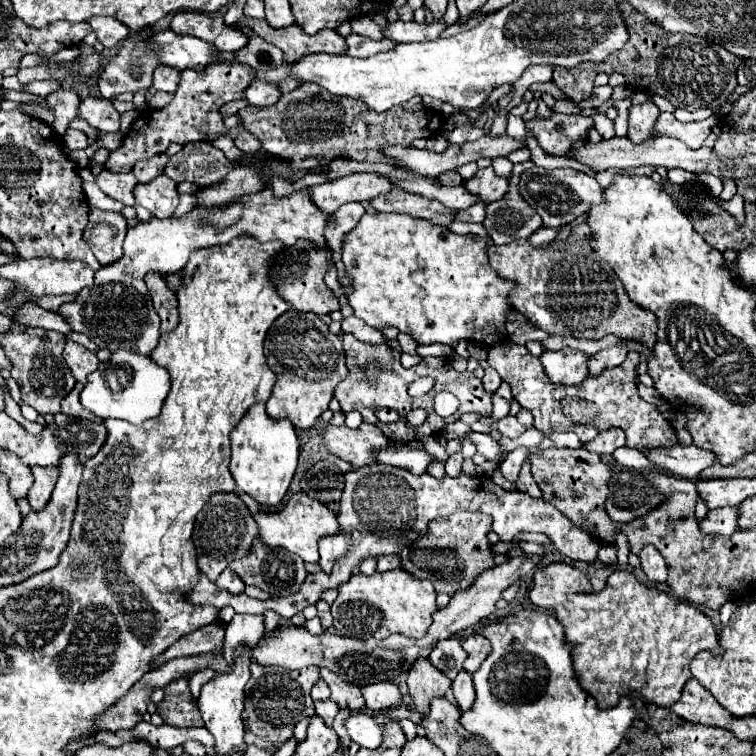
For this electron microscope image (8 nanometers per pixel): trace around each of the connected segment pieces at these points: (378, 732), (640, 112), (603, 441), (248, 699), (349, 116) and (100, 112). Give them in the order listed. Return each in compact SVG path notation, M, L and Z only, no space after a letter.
M353 712L345 720L345 728L349 732L349 738L363 748L377 748L381 744L383 726L371 714Z
M653 102L633 104L629 108L629 130L627 136L631 142L639 144L651 136L651 128L655 124L655 116L659 116L659 108Z
M605 430L595 440L587 442L583 448L595 454L613 454L617 448L625 446L625 436L621 430Z
M251 662L251 680L245 688L245 742L247 744L285 744L293 736L293 728L299 720L313 716L315 706L311 700L311 688L319 680L319 668L285 670L279 666L261 666Z
M301 84L293 92L283 94L273 106L247 106L237 116L241 118L241 124L251 134L255 134L263 150L271 152L271 156L283 156L283 160L291 160L295 168L317 168L319 164L327 164L335 152L347 152L351 160L359 162L379 162L381 146L411 146L415 138L429 134L427 128L435 114L421 104L411 108L395 106L379 114L367 110L365 104L359 104L357 100L331 96L317 84Z
M87 96L79 102L79 118L89 122L93 128L101 132L117 132L119 130L119 112L105 98Z

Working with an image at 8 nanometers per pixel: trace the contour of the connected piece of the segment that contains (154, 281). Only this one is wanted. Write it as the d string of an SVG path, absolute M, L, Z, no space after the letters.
M145 276L145 284L149 288L155 312L161 318L161 330L171 330L179 322L177 316L177 300L175 292L169 288L165 276Z

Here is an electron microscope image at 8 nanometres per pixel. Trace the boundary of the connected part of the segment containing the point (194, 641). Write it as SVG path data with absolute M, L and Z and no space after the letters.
M211 624L203 626L191 634L181 636L173 646L169 646L159 658L151 660L151 670L157 668L157 664L163 664L167 660L179 658L179 656L199 656L215 650L217 646L223 646L223 628L225 624Z

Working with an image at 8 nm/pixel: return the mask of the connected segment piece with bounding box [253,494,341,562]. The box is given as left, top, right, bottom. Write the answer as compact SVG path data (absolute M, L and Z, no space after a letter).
M295 494L281 510L277 512L257 512L253 520L259 526L259 540L271 548L285 548L289 552L299 554L305 562L317 562L319 552L317 552L317 540L321 536L329 536L339 532L339 522L337 516L317 500L309 500L307 496Z

